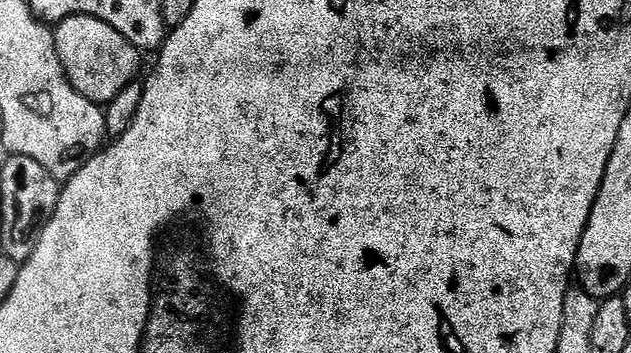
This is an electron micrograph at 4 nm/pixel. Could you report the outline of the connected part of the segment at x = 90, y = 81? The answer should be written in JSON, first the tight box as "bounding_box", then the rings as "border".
{"bounding_box":[53,16,142,107],"border":[[[71,16],[56,23],[53,39],[67,80],[75,92],[79,92],[79,96],[87,96],[87,100],[96,106],[104,107],[115,100],[115,96],[119,96],[127,84],[138,81],[142,51],[136,50],[127,39],[119,36],[111,24],[95,20],[95,16]]]}

